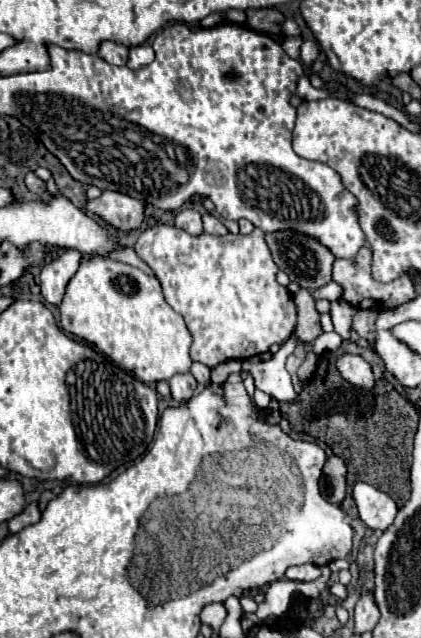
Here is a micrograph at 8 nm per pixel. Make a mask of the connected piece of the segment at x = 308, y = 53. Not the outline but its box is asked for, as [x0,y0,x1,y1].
[301,40,319,66]

